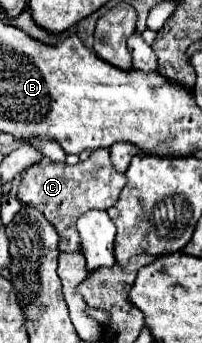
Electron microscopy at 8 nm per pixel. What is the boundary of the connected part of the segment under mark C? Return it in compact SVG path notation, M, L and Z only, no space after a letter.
M97 149L91 153L87 161L79 161L77 165L53 163L49 157L41 157L41 161L33 163L23 175L19 183L17 199L23 205L35 207L45 215L45 219L59 233L59 251L75 253L79 251L80 237L75 231L75 221L89 209L109 209L111 203L119 197L119 191L125 187L125 173L117 173L111 159L109 149Z

